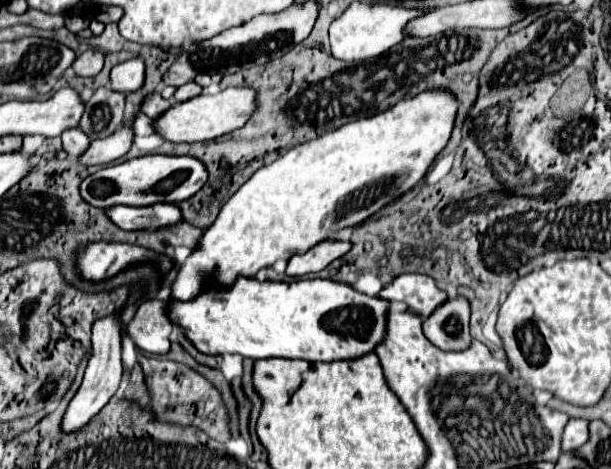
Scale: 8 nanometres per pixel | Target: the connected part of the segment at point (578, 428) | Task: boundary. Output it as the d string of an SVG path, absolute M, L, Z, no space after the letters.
M570 419L562 433L562 451L574 451L578 445L584 445L588 437L588 421L586 419Z

